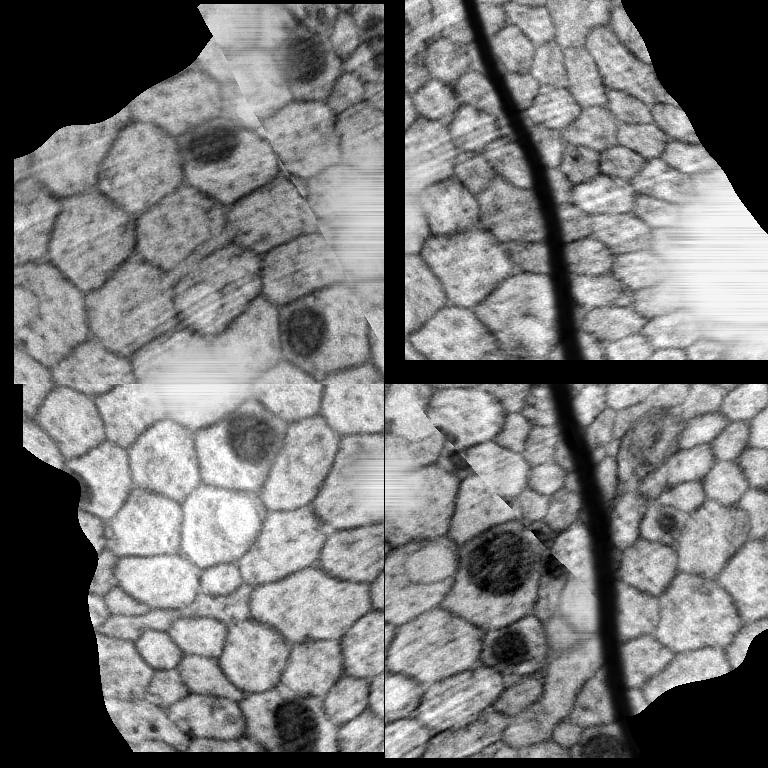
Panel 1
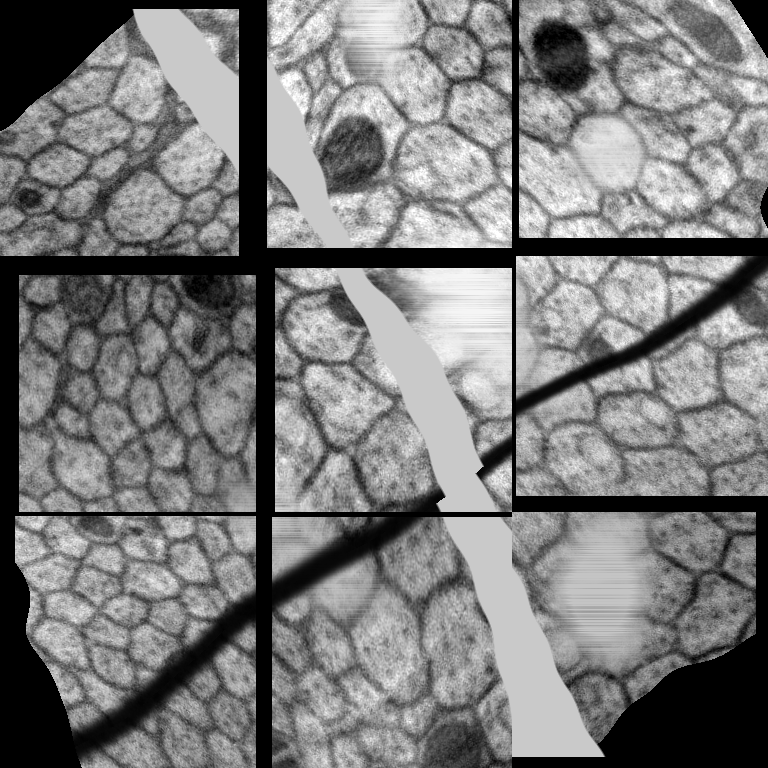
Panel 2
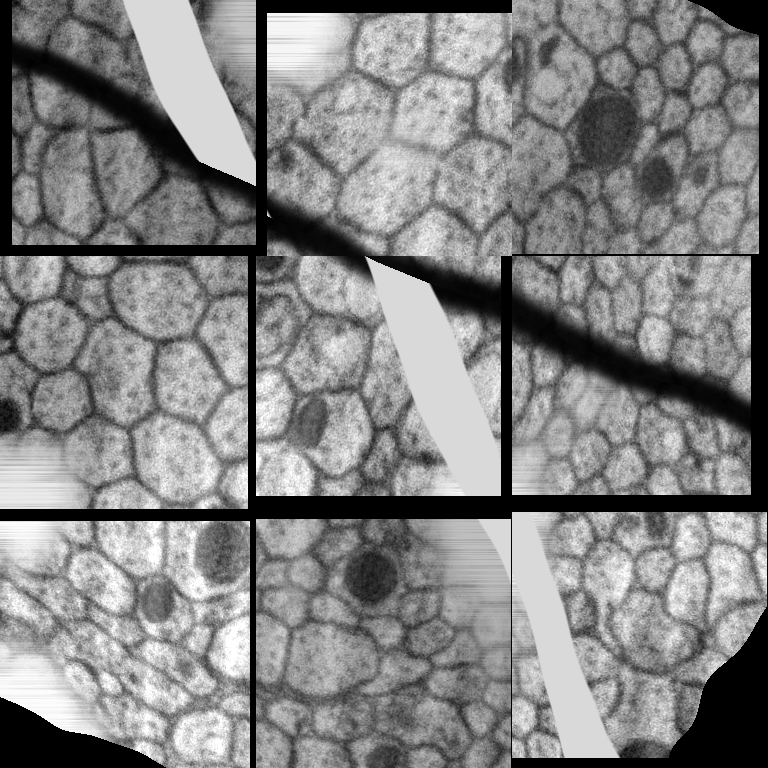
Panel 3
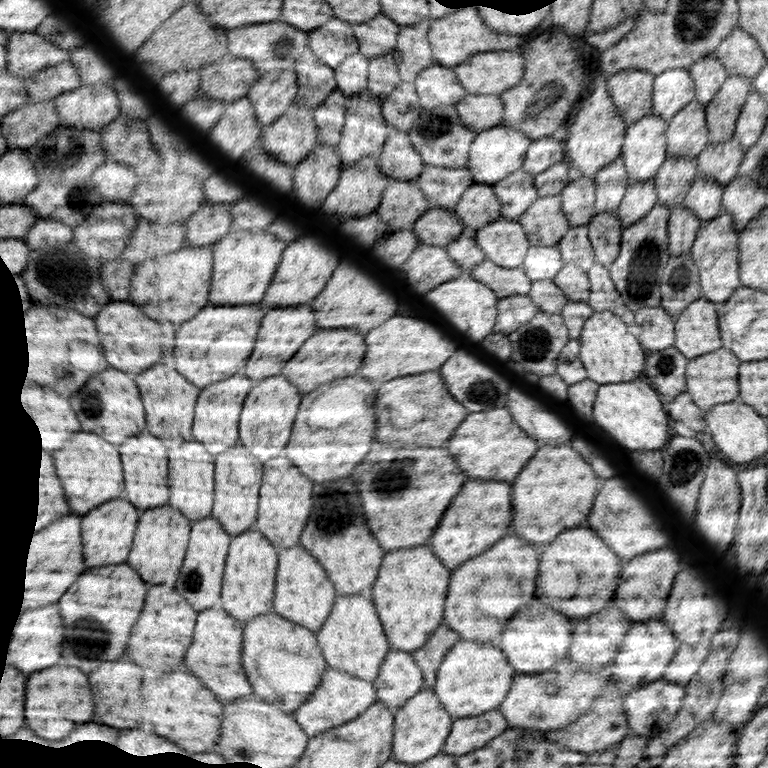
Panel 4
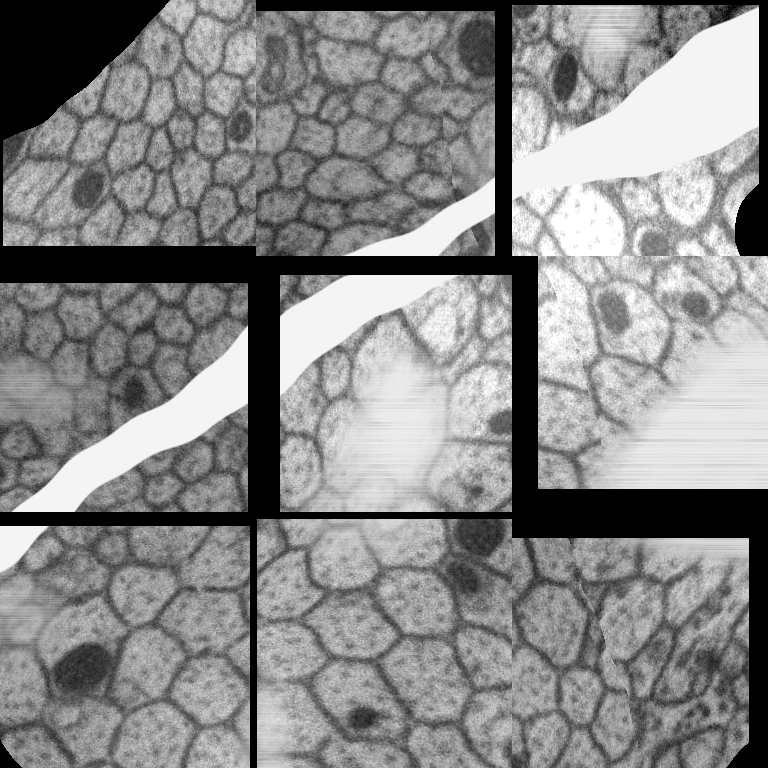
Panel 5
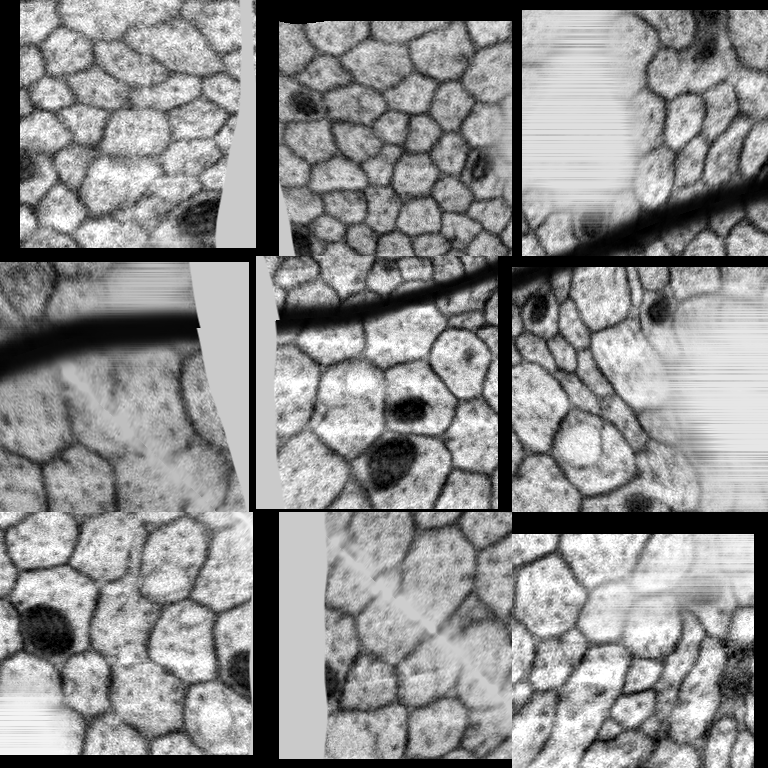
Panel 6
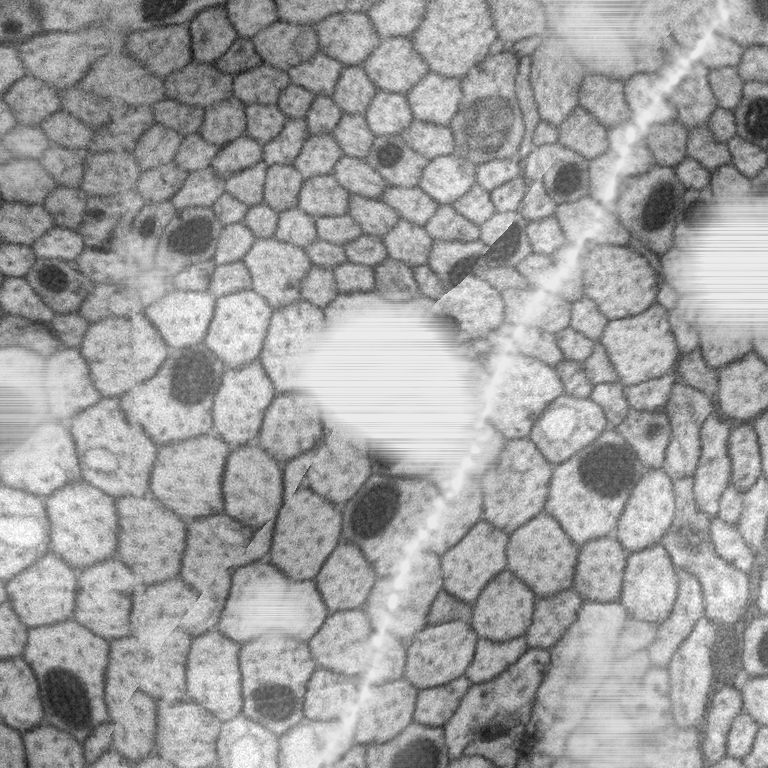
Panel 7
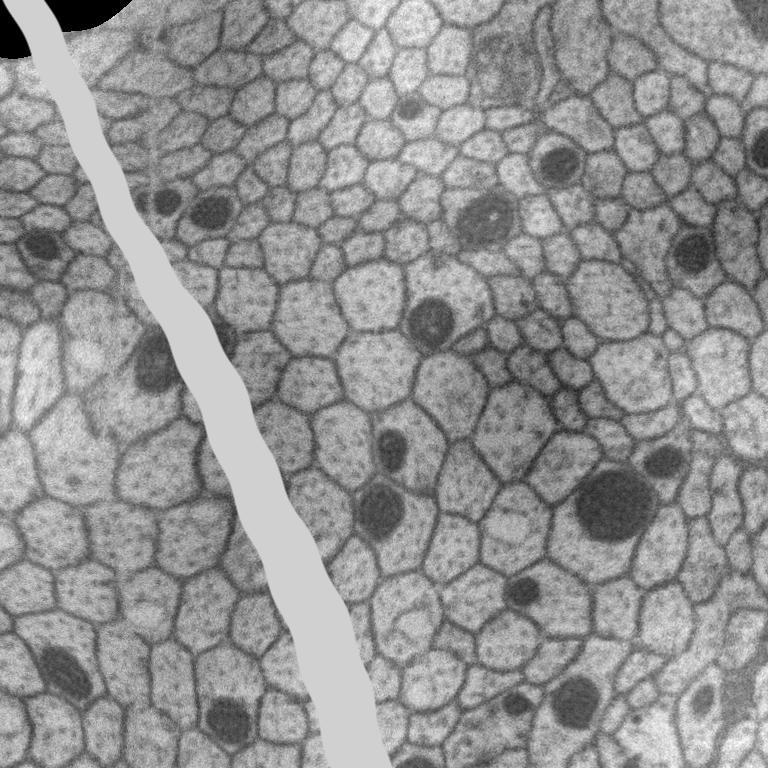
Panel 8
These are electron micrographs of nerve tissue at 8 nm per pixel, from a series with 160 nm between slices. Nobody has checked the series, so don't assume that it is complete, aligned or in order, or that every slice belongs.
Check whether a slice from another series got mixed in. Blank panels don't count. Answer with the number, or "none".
none

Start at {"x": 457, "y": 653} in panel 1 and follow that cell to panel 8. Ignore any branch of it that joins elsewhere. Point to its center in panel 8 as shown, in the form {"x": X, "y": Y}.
{"x": 597, "y": 527}

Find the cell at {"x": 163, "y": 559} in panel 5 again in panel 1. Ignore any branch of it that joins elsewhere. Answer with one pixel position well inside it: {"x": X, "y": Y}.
{"x": 372, "y": 143}

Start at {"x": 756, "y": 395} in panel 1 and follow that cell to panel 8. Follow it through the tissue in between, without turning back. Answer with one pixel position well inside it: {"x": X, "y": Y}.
{"x": 635, "y": 147}

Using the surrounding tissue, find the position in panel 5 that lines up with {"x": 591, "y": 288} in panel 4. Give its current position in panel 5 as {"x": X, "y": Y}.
{"x": 456, "y": 102}

